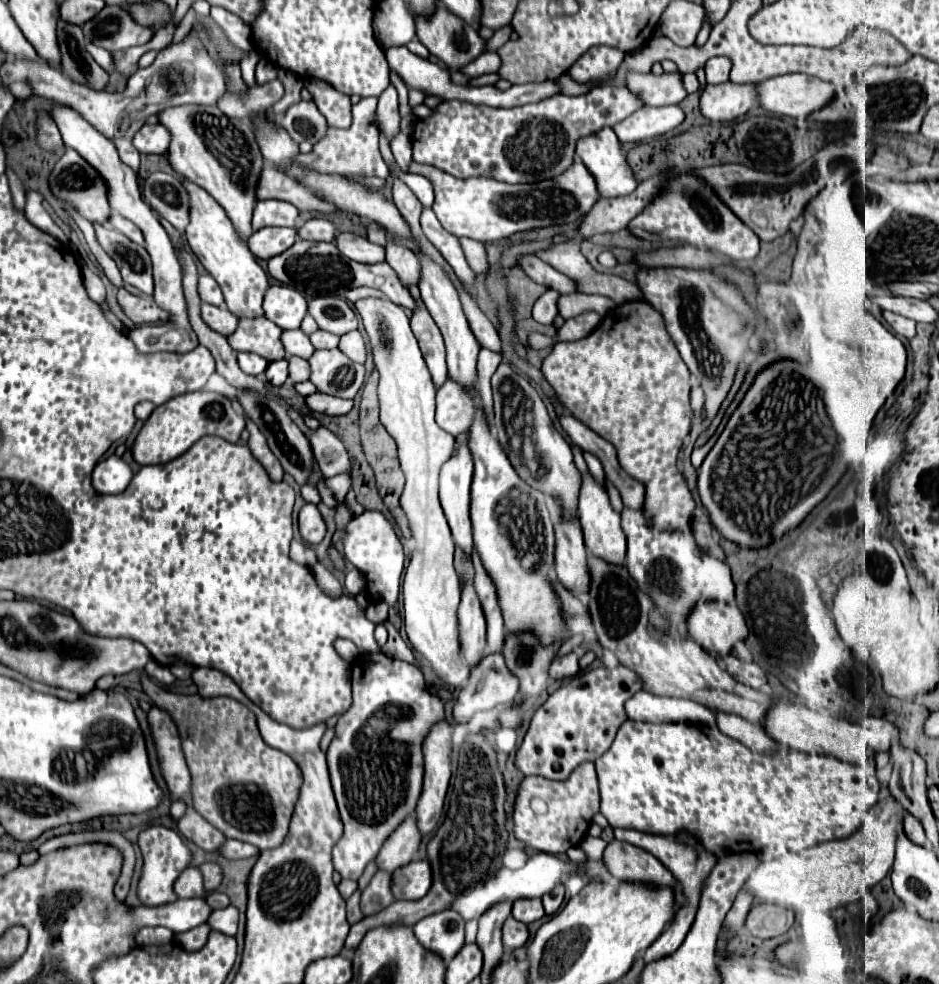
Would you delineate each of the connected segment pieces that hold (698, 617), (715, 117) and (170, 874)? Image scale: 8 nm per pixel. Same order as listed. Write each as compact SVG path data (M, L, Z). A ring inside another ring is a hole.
M721 601L695 603L687 615L687 629L689 629L689 635L697 639L699 645L715 653L727 653L737 641L747 637L747 623L739 607L735 603L721 603Z
M731 81L721 85L707 85L699 101L701 115L711 123L735 121L737 117L743 117L753 105L755 85L737 85Z
M149 827L139 835L139 849L143 853L143 869L141 869L141 879L137 885L137 897L141 905L145 907L159 907L167 903L175 903L179 897L173 891L173 885L177 877L189 867L193 853L189 847L183 843L177 831L167 829L167 827Z

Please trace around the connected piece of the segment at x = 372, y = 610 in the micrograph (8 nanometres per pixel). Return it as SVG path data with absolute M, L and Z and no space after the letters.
M371 603L365 611L367 611L367 619L371 619L373 623L381 623L387 619L387 603Z

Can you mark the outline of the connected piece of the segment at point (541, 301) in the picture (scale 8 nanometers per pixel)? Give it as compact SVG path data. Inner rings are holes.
M547 289L533 305L533 319L537 323L543 323L543 325L551 325L559 313L557 309L557 301L559 301L561 293L555 291L555 289Z

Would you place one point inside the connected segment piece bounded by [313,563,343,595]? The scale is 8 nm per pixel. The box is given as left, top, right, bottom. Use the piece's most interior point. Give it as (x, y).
(328, 581)

